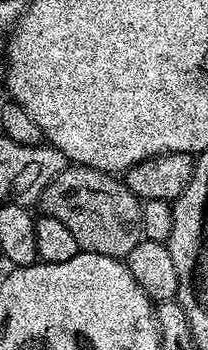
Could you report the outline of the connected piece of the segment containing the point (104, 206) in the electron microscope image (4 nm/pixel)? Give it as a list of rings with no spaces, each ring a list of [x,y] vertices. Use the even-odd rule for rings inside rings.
[[[68,166],[48,182],[42,191],[41,215],[57,218],[72,230],[79,249],[92,254],[124,258],[144,238],[142,235],[143,201],[128,190],[121,179],[95,168]]]

